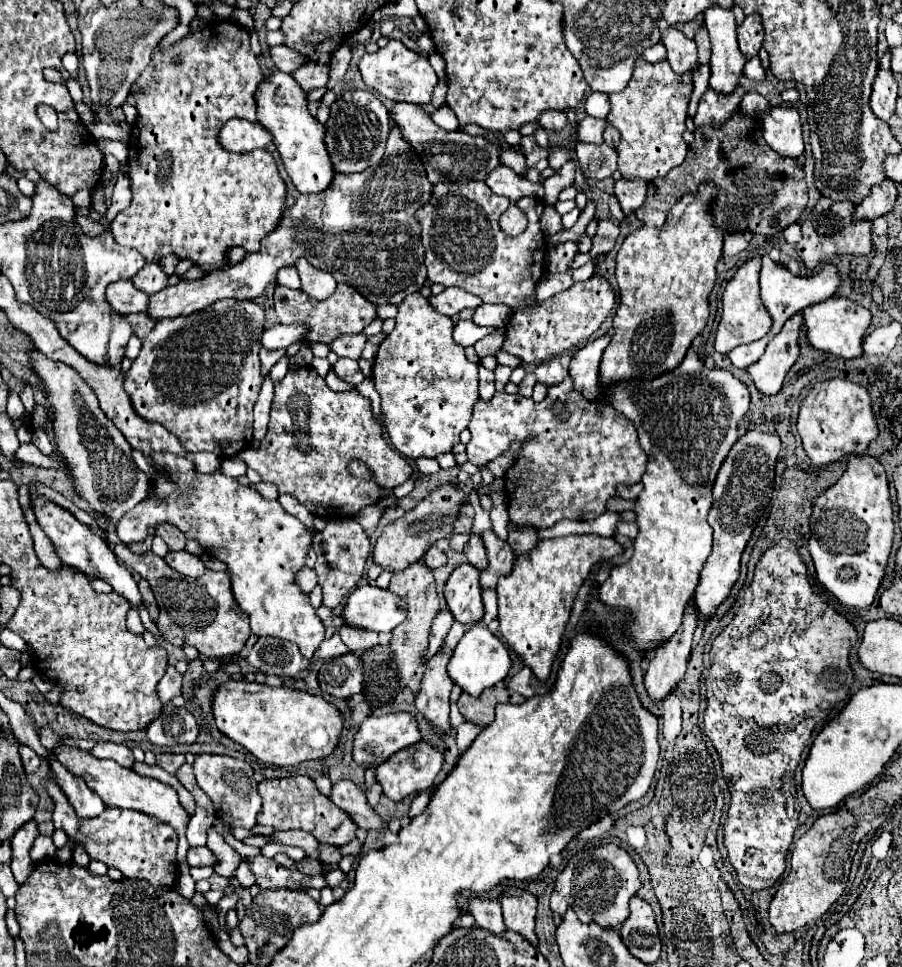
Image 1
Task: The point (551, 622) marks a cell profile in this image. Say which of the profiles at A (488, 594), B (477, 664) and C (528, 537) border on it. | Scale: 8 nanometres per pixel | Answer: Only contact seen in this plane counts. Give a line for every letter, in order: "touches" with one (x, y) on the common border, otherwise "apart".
A: touches (496, 602)
B: touches (504, 641)
C: touches (528, 550)

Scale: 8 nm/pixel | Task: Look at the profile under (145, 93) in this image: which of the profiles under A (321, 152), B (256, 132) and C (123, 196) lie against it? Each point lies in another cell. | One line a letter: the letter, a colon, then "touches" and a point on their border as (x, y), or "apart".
A: touches (255, 96)
B: touches (230, 150)
C: touches (131, 198)

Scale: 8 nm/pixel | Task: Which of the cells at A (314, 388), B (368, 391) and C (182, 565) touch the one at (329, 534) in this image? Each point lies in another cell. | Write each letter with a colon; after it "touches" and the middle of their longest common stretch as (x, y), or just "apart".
A: touches (339, 518)
B: apart
C: apart

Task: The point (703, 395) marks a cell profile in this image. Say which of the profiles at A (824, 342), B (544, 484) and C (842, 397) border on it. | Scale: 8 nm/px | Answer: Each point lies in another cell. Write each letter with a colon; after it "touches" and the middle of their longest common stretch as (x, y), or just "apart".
A: apart
B: touches (637, 434)
C: apart

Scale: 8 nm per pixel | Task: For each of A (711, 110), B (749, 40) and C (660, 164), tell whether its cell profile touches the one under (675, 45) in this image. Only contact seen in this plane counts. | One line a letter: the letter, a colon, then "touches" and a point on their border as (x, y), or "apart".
A: apart
B: apart
C: touches (674, 70)

